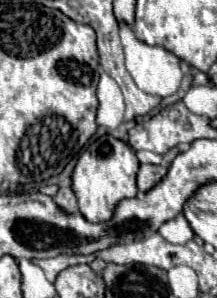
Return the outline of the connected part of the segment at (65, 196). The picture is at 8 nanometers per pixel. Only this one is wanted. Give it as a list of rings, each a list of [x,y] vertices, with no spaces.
[[[70,187],[60,189],[60,191],[56,193],[56,197],[54,197],[54,203],[56,203],[64,213],[68,213],[68,215],[78,211],[78,207],[76,207],[76,195],[72,193]]]

